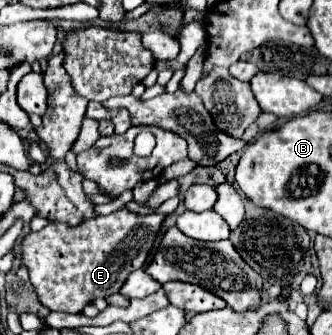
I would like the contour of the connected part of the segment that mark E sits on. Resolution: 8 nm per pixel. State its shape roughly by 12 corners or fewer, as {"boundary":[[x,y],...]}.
{"boundary":[[162,214],[50,222],[20,264],[52,312],[82,312],[144,266]]}

